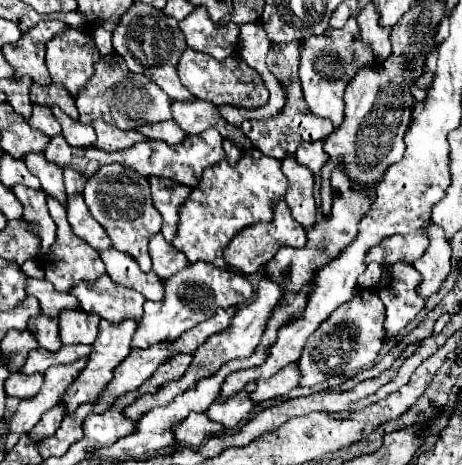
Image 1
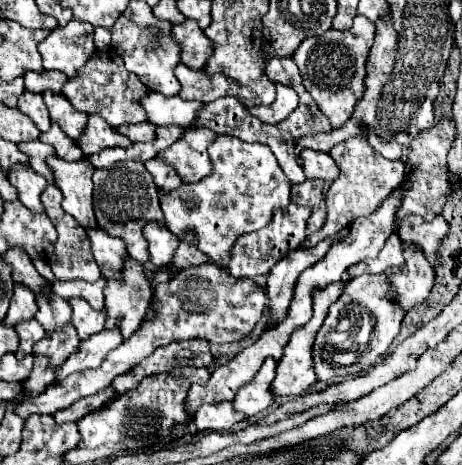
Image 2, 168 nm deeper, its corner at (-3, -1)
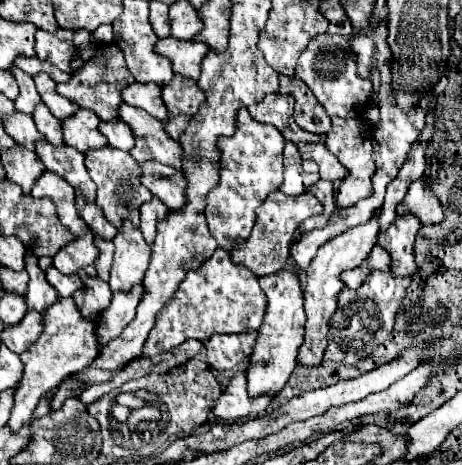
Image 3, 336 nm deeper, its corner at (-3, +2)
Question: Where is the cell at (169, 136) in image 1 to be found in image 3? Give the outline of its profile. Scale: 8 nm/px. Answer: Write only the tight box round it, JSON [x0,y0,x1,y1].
[100,120,134,150]

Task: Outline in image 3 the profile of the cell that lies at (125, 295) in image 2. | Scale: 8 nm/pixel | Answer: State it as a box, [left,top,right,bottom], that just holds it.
[108,220,150,292]

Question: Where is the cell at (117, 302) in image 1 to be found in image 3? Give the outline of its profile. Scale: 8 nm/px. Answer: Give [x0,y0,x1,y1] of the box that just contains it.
[46,266,82,298]

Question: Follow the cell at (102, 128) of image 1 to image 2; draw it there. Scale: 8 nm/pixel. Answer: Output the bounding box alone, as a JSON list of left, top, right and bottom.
[78,115,132,155]

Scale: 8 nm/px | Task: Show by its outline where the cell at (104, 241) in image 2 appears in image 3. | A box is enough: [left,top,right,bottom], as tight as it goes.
[76,190,118,240]

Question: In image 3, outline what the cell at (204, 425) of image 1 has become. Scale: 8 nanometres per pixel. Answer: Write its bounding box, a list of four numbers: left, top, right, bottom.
[212,372,274,420]

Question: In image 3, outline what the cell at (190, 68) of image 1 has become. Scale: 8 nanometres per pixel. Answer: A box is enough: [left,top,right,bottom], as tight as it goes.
[162,76,204,120]

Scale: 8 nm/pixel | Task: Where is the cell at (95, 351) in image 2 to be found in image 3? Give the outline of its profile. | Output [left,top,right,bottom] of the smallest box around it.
[98,284,144,346]

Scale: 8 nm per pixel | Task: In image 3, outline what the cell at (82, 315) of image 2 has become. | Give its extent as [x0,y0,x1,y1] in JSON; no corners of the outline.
[74,272,112,318]

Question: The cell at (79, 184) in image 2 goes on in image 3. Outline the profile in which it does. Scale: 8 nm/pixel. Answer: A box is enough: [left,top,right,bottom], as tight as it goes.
[34,140,96,200]

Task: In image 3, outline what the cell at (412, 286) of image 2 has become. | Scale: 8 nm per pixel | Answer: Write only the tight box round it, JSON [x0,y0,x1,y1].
[378,214,420,276]

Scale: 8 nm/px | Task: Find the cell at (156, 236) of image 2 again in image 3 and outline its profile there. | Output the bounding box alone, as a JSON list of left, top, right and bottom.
[140,196,168,244]

